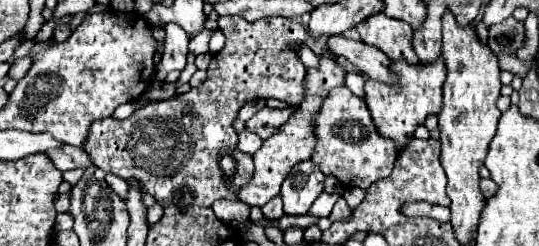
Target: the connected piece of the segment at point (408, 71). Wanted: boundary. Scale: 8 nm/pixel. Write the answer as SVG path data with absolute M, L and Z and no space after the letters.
M439 56L433 62L417 62L409 64L403 60L391 60L391 70L399 78L399 86L395 88L393 84L383 84L379 80L367 80L365 82L365 102L371 110L373 122L377 130L383 136L389 136L395 140L397 148L405 146L405 136L413 134L419 124L425 122L427 114L437 114L441 106L441 86L445 82L445 62Z

